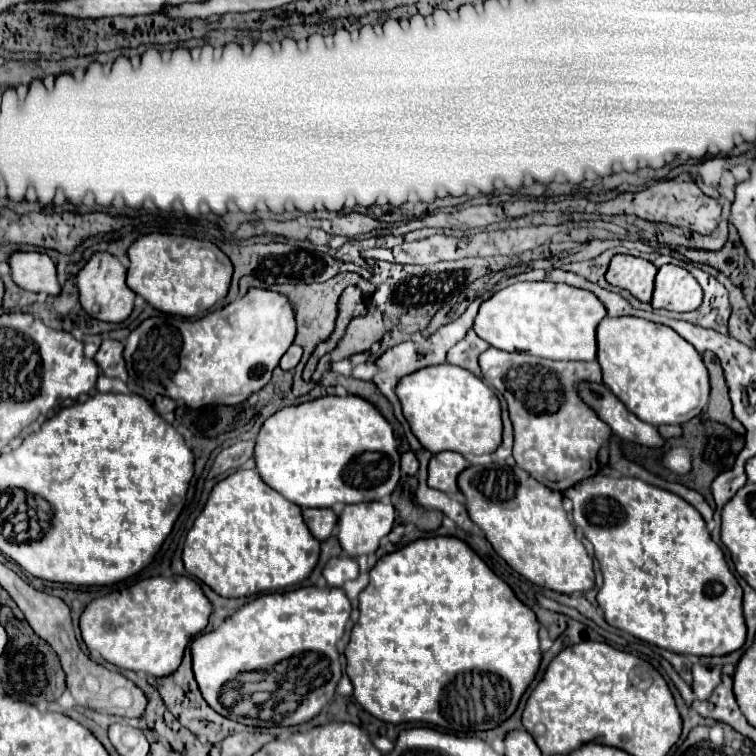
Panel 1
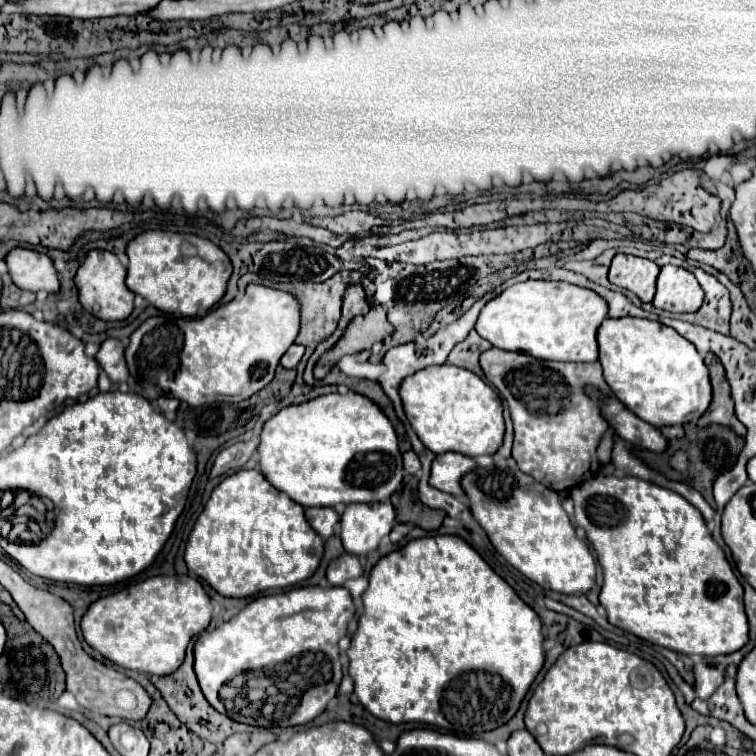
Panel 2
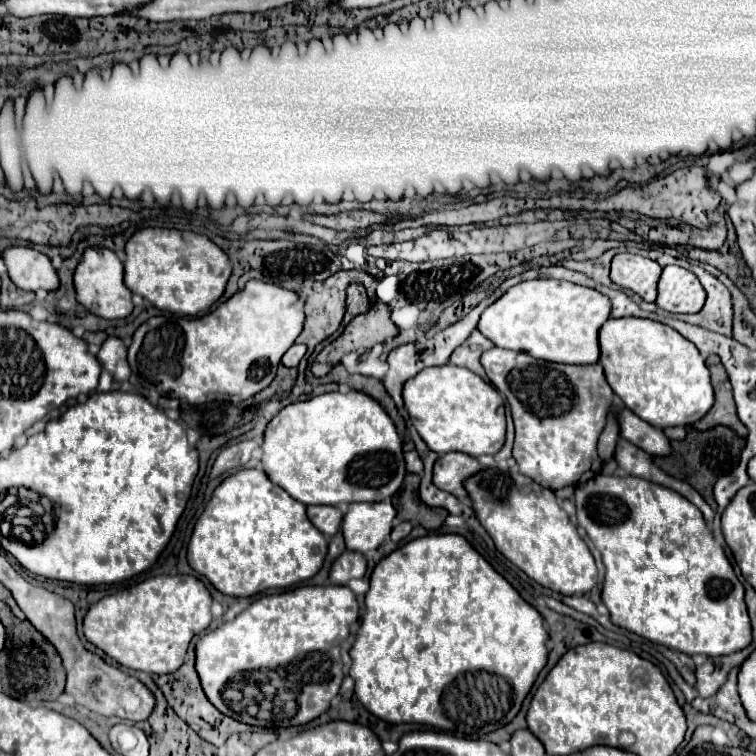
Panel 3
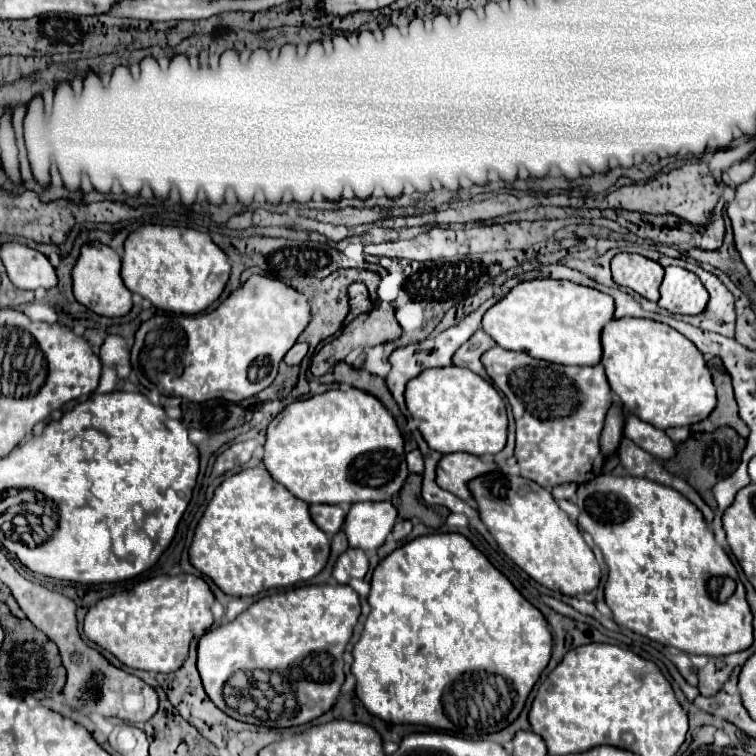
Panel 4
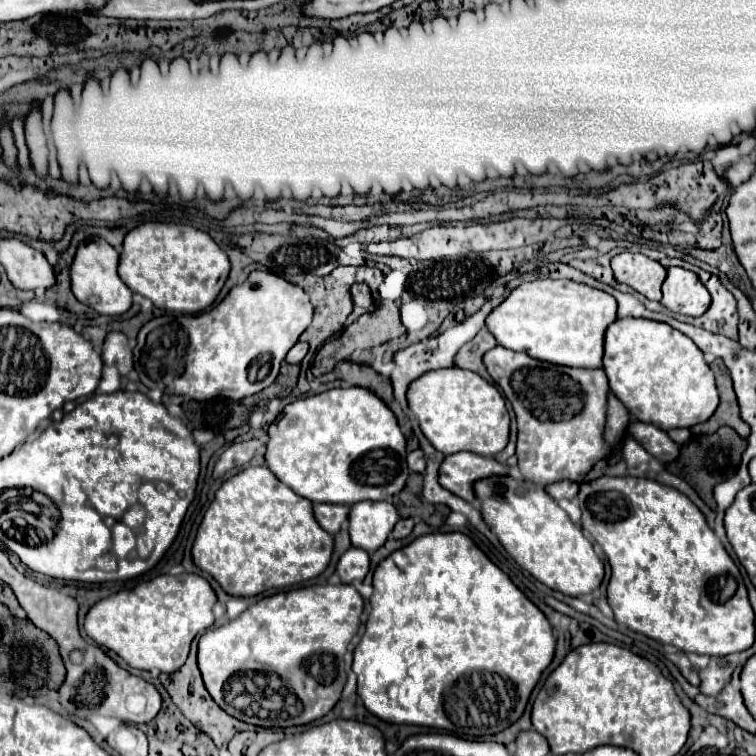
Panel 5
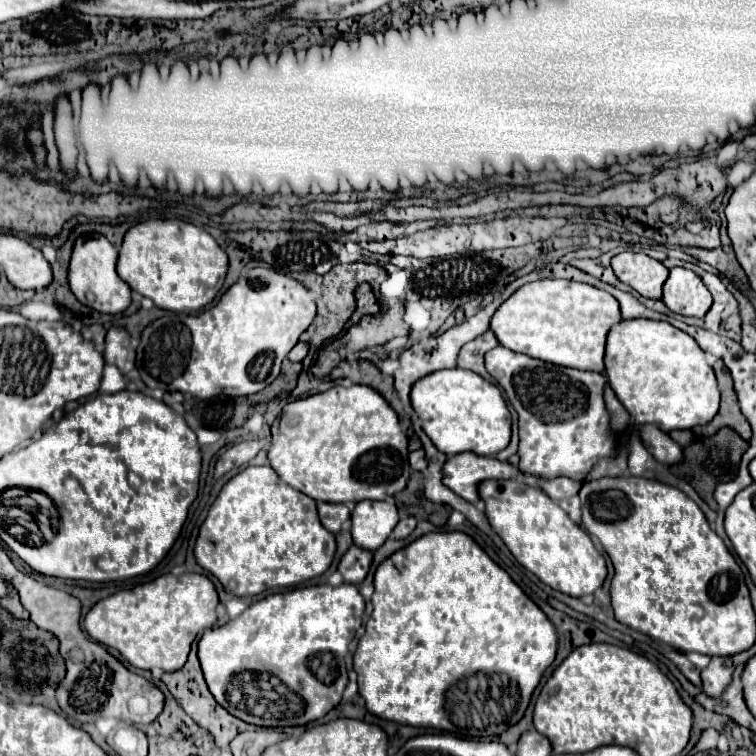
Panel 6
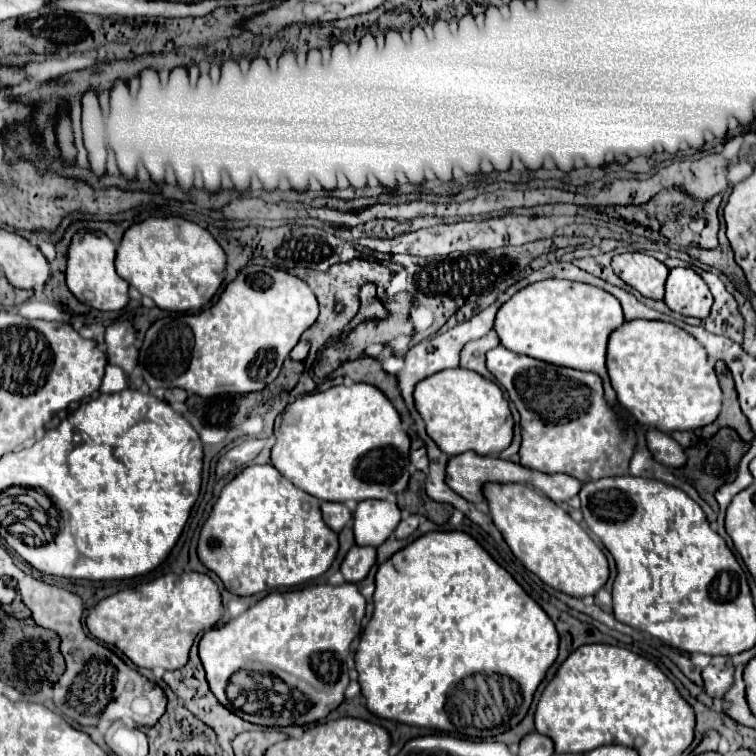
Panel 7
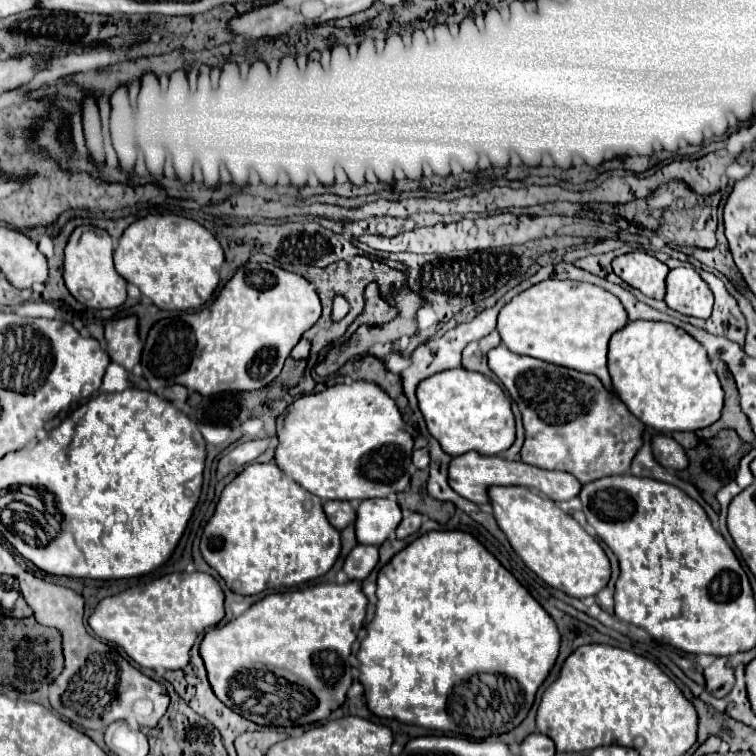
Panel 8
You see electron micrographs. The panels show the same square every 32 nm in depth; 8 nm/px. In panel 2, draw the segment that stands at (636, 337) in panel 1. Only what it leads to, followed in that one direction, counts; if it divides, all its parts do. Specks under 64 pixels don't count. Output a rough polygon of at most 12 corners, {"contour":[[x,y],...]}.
{"contour":[[606,318],[604,378],[656,428],[708,410],[704,358],[670,326]]}

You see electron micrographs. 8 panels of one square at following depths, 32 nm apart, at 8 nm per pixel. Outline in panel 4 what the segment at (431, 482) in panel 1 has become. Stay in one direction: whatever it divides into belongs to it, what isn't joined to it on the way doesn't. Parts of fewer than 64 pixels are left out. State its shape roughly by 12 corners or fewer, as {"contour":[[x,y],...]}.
{"contour":[[468,452],[446,454],[436,470],[440,488],[470,502],[468,482],[500,470]]}

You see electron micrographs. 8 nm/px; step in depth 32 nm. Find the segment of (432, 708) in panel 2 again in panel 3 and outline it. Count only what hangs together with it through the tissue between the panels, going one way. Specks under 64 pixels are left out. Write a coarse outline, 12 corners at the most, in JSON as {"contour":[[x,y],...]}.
{"contour":[[460,534],[382,558],[350,650],[390,724],[514,720],[548,632]]}

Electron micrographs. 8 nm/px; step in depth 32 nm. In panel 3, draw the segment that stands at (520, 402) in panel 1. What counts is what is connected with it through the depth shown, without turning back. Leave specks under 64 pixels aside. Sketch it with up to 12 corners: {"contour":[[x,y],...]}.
{"contour":[[490,348],[520,472],[548,490],[602,470],[602,364]]}

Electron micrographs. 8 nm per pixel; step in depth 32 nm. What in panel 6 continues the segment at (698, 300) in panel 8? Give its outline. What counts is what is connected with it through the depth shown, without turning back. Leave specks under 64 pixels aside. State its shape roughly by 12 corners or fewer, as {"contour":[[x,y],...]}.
{"contour":[[672,268],[662,302],[700,318],[712,294],[692,270]]}

